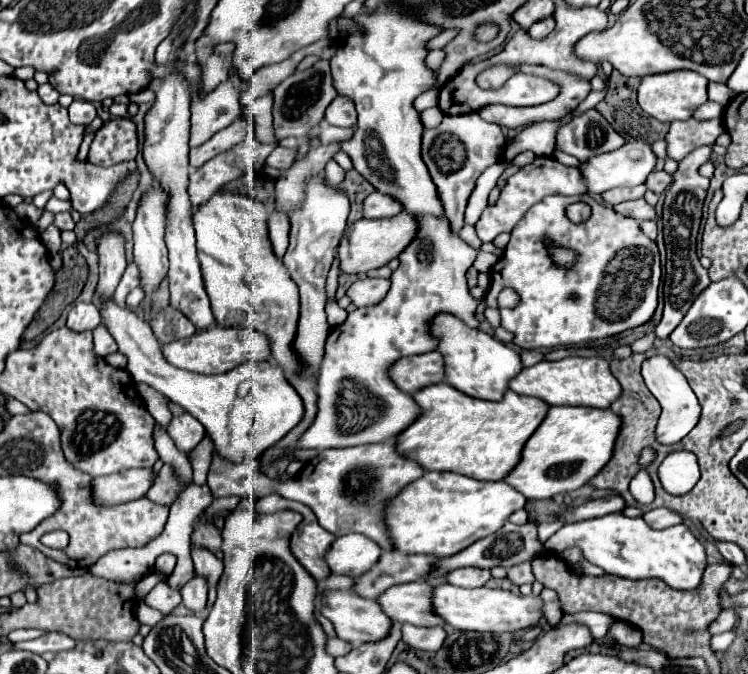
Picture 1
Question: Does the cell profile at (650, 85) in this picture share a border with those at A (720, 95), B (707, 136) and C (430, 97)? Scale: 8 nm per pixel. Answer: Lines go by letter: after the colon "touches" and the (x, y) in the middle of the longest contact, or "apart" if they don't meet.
A: touches (706, 91)
B: touches (681, 120)
C: apart

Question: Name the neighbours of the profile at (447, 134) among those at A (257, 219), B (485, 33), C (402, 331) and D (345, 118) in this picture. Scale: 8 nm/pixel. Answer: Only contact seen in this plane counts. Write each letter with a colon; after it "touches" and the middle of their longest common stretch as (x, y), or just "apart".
A: apart
B: apart
C: touches (435, 186)
D: apart

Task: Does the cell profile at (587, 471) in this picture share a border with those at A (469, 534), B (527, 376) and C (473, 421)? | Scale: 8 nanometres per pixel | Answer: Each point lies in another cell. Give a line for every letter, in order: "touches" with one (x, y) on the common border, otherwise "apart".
A: touches (516, 489)
B: touches (580, 405)
C: touches (525, 444)

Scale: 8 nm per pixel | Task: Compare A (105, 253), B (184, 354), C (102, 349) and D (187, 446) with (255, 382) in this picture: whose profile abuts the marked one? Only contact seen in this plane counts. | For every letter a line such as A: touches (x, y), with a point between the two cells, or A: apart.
A: touches (104, 303)
B: touches (204, 373)
C: touches (111, 335)
D: touches (195, 419)

